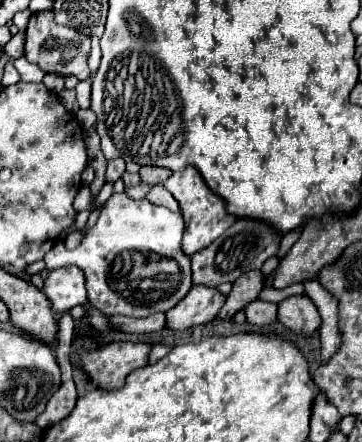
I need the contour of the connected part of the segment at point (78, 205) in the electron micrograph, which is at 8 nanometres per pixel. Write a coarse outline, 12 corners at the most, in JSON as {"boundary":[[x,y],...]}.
{"boundary":[[87,186],[75,196],[75,210],[95,210],[97,196]]}

